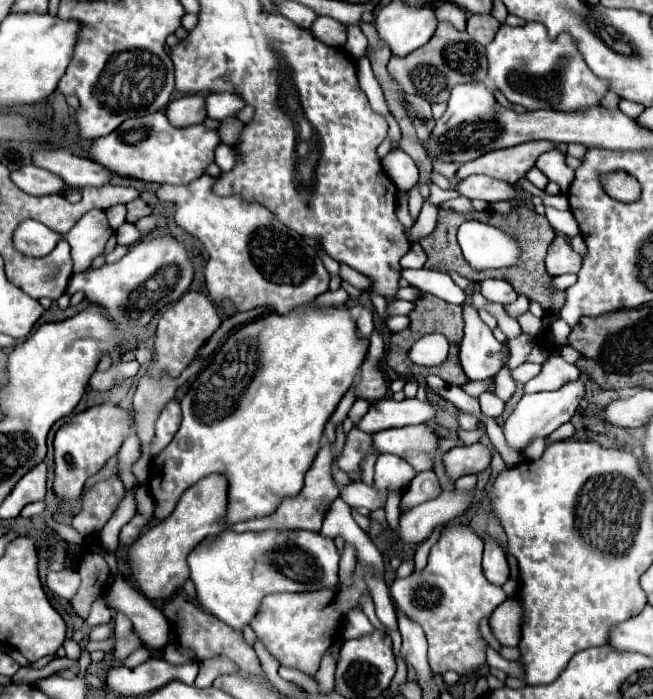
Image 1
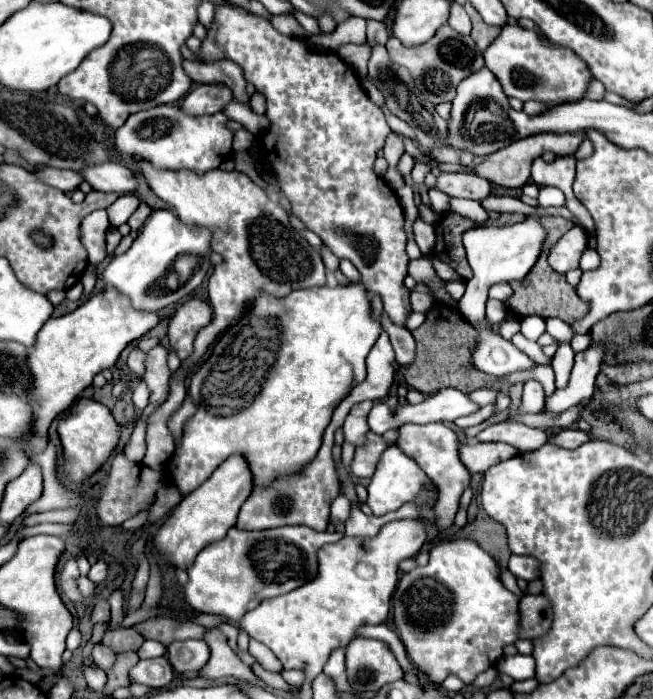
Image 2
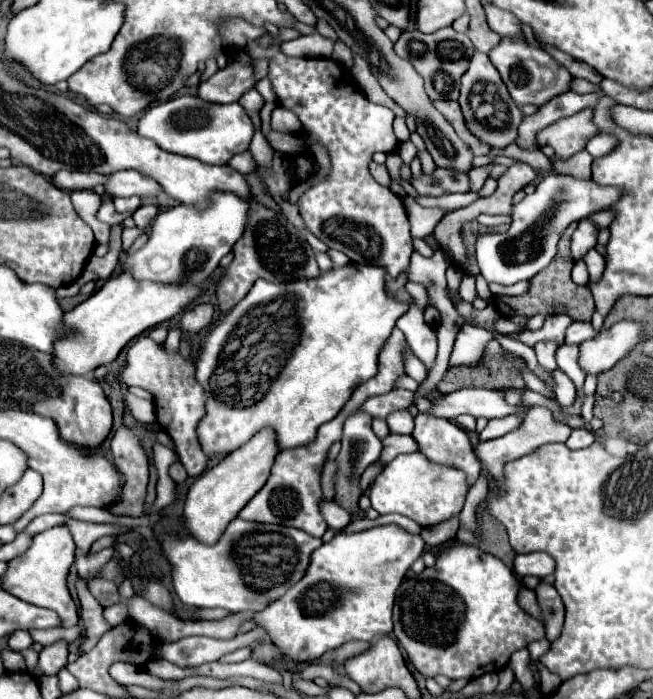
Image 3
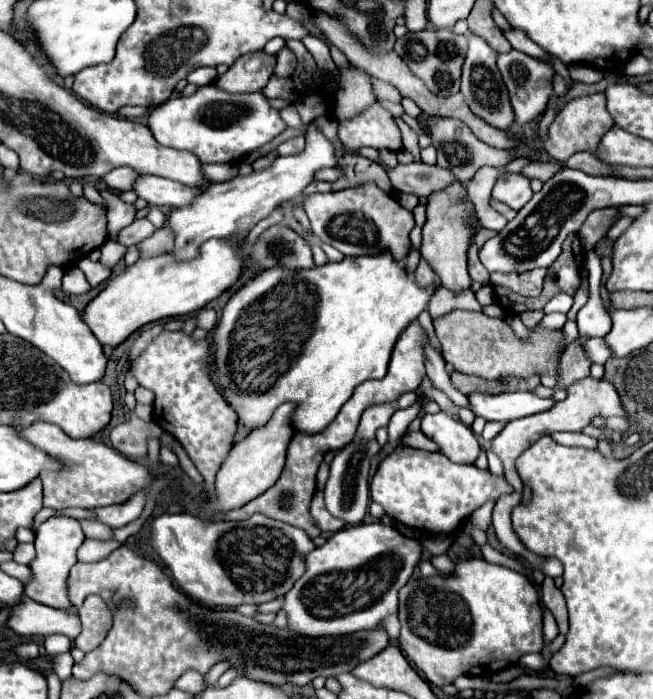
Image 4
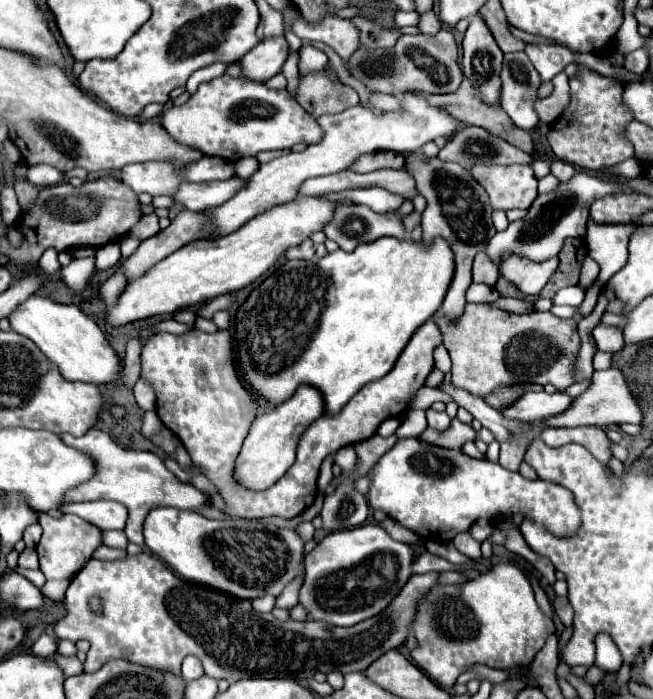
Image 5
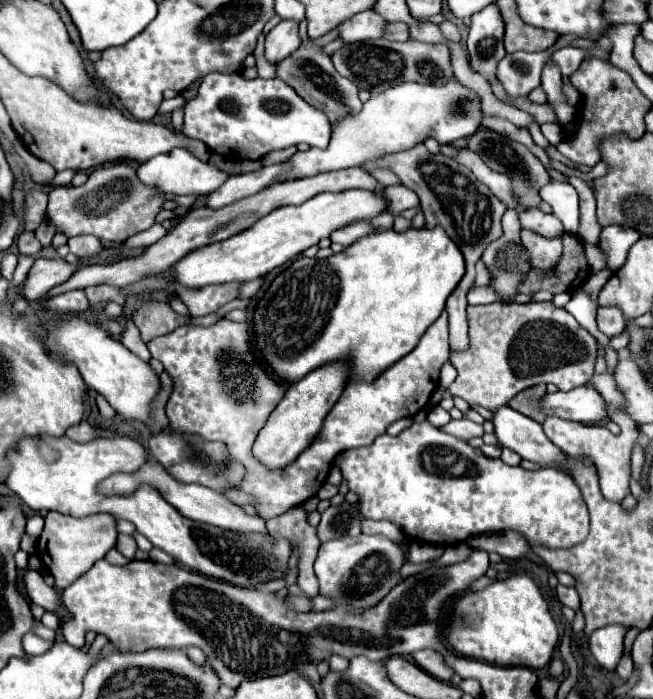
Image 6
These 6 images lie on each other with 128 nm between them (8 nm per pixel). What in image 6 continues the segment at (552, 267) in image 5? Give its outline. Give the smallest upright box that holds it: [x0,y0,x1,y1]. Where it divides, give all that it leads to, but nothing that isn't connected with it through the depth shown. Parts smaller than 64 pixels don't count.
[522,230,562,270]

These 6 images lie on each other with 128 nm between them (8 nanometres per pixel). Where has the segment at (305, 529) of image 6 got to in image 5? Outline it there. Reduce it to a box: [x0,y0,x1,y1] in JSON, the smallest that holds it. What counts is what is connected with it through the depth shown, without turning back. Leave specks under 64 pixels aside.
[276,574,304,608]

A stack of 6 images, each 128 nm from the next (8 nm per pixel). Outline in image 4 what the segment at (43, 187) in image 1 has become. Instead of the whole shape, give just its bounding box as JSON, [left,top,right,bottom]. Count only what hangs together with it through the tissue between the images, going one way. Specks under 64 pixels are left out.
[102,166,140,192]

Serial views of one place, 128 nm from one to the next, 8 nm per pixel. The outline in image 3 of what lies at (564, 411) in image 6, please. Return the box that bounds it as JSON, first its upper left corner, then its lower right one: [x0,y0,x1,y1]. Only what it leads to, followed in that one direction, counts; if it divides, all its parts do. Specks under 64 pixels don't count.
[430,388,530,420]

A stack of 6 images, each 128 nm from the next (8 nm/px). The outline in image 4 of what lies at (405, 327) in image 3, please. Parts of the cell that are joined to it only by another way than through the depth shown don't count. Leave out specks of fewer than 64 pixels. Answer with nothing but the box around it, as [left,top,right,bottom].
[426,344,470,408]

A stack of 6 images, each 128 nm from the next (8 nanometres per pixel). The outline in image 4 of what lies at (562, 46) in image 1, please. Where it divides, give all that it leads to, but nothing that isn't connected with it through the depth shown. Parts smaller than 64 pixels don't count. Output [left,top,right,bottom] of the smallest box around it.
[498,50,554,126]

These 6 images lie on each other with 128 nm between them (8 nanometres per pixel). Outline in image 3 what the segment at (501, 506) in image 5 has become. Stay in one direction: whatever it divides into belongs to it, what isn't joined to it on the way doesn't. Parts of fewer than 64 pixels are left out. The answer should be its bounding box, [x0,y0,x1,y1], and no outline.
[370,452,470,528]

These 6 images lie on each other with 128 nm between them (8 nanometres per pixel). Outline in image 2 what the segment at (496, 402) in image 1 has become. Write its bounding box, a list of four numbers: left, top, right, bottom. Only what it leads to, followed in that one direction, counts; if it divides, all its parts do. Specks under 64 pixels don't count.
[454,404,494,428]

